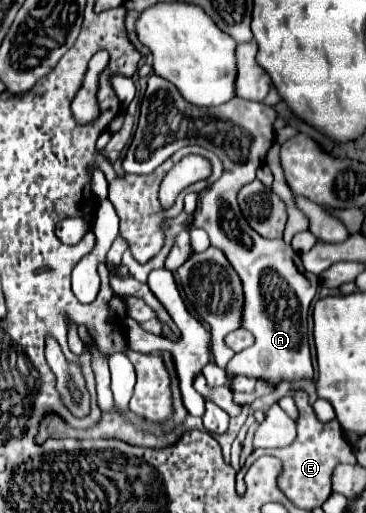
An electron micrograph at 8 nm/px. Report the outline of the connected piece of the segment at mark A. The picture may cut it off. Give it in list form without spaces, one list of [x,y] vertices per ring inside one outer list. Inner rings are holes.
[[[153,73],[141,101],[141,113],[133,141],[123,157],[123,171],[141,175],[145,173],[145,165],[153,165],[153,149],[175,149],[175,145],[193,143],[213,149],[223,161],[221,179],[199,193],[197,209],[193,213],[193,227],[205,229],[211,245],[219,247],[239,273],[245,291],[243,327],[255,335],[255,345],[237,353],[227,363],[225,373],[229,379],[231,373],[241,373],[279,385],[283,381],[303,381],[313,377],[307,337],[307,311],[317,293],[319,277],[299,269],[295,261],[299,255],[283,239],[265,239],[253,231],[235,203],[239,189],[251,183],[257,169],[263,165],[273,139],[273,121],[275,111],[269,105],[237,97],[219,107],[195,107],[181,97],[175,85]]]

